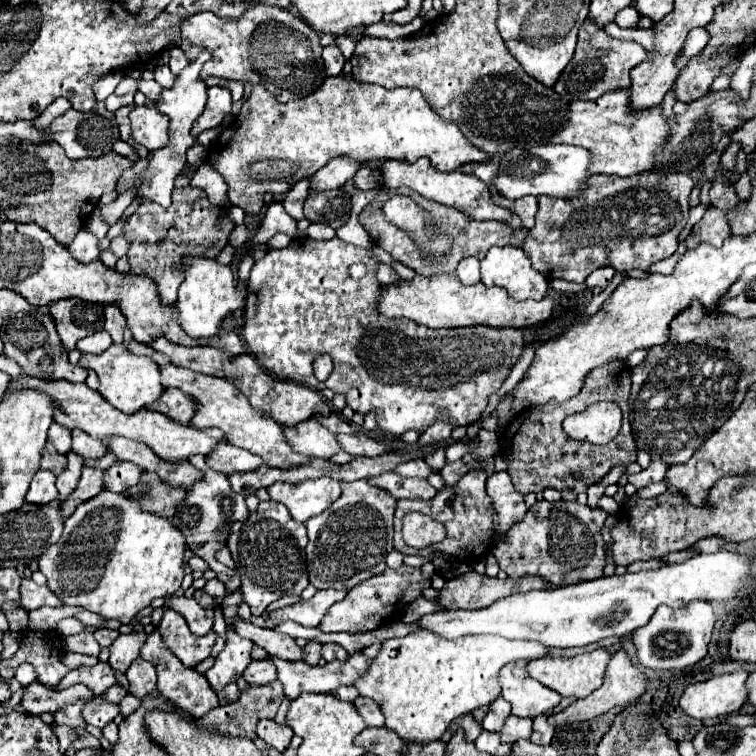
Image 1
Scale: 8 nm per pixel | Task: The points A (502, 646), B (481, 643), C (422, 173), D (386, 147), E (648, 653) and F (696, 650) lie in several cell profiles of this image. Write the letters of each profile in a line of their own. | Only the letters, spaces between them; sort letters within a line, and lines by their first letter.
A B
C
D
E F

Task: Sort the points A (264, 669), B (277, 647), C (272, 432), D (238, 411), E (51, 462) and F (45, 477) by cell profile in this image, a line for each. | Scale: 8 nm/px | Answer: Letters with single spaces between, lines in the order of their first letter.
A
B
C D
E
F

